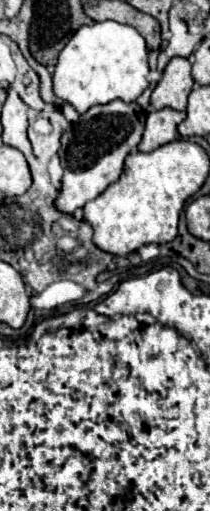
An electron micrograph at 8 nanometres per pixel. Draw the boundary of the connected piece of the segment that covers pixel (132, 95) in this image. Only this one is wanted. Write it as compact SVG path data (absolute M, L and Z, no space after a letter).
M105 20L91 26L81 26L69 44L59 52L53 72L53 92L83 114L89 108L111 100L135 102L149 86L147 76L149 66L143 36L133 26Z

